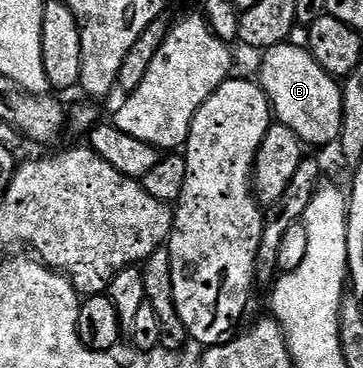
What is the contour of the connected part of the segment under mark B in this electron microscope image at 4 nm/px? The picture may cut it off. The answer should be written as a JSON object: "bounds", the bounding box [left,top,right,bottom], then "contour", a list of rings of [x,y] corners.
{"bounds":[260,42,344,147],"contour":[[[295,42],[279,43],[263,52],[260,63],[260,88],[268,95],[275,122],[286,125],[300,138],[301,144],[328,147],[342,133],[342,97],[344,92],[337,76],[326,73],[308,52],[307,46],[295,47]]]}

